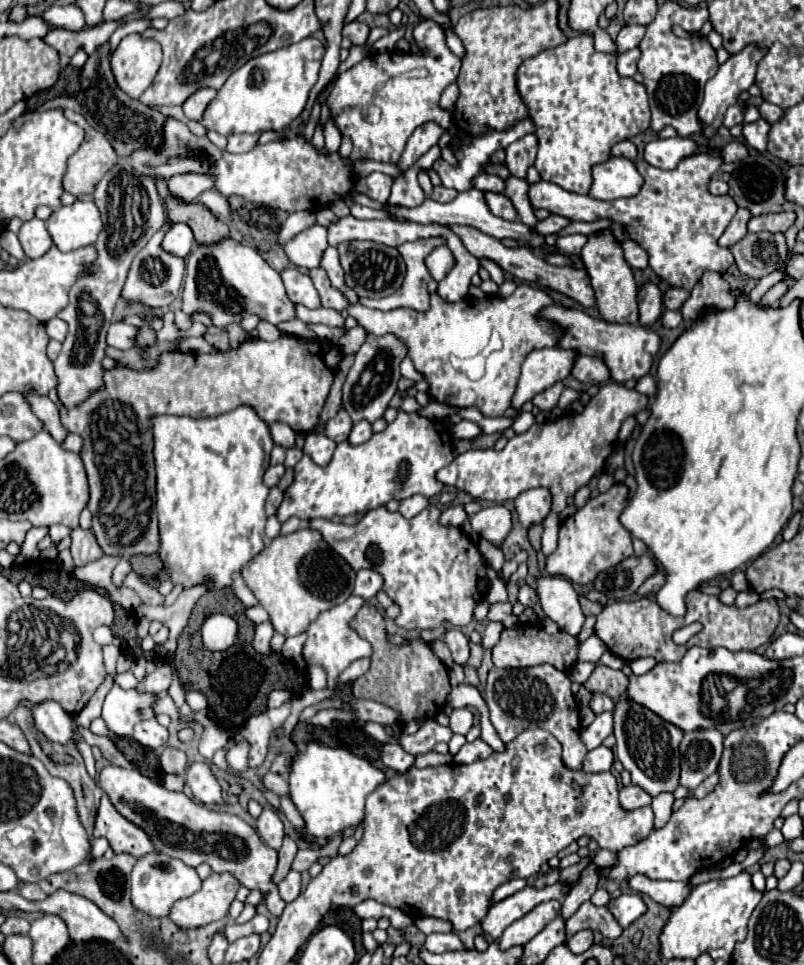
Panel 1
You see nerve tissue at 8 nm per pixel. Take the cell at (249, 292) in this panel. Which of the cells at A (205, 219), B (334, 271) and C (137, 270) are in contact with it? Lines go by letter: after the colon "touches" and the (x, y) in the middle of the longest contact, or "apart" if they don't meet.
A: touches (213, 241)
B: apart
C: touches (184, 278)

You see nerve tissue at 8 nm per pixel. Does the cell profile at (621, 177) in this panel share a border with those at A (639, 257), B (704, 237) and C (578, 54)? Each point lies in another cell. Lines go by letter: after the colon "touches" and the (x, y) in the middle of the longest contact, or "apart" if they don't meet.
A: apart
B: touches (622, 197)
C: touches (592, 174)

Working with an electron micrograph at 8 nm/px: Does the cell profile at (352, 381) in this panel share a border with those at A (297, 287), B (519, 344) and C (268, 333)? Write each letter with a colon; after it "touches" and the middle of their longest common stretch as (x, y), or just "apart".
A: apart
B: touches (392, 335)
C: apart

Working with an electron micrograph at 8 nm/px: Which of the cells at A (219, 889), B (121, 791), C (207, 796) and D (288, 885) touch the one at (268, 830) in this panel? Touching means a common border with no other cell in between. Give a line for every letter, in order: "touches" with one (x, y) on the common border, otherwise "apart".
A: apart
B: touches (263, 840)
C: apart
D: apart

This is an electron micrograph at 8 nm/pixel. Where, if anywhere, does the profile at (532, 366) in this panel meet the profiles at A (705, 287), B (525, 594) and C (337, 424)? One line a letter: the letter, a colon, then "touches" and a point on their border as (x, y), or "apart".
A: apart
B: apart
C: apart

